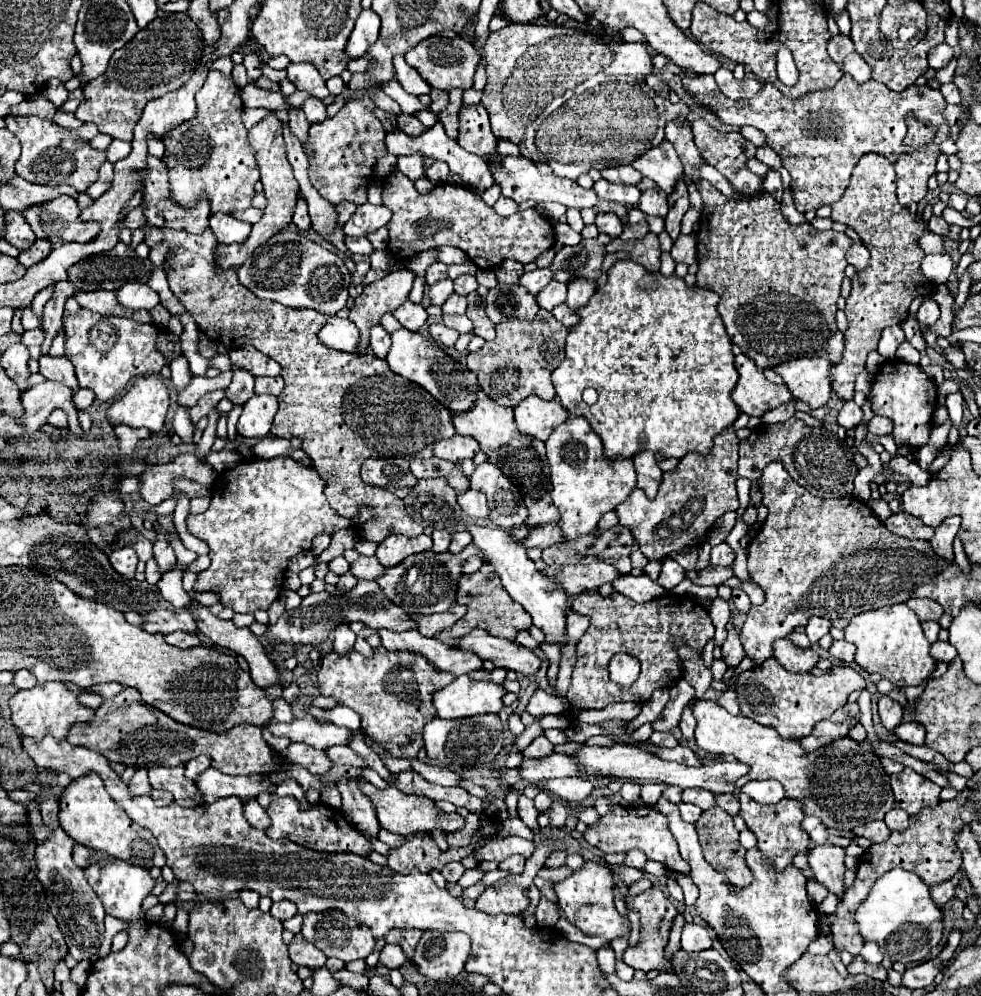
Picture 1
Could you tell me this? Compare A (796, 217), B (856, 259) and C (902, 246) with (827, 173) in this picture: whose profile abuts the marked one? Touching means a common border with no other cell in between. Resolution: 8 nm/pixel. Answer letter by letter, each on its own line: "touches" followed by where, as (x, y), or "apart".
A: touches (794, 202)
B: apart
C: touches (894, 173)

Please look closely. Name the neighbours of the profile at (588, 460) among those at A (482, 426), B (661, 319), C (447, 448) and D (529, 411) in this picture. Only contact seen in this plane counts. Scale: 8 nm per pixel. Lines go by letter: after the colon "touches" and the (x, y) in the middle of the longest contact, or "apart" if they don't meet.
A: touches (551, 483)
B: touches (600, 438)
C: apart
D: touches (556, 427)

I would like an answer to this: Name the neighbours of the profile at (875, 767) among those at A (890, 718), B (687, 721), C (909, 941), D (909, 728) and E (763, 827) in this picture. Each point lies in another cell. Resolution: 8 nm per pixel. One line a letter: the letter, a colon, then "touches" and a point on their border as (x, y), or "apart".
A: apart
B: touches (694, 717)
C: apart
D: apart
E: touches (798, 799)

